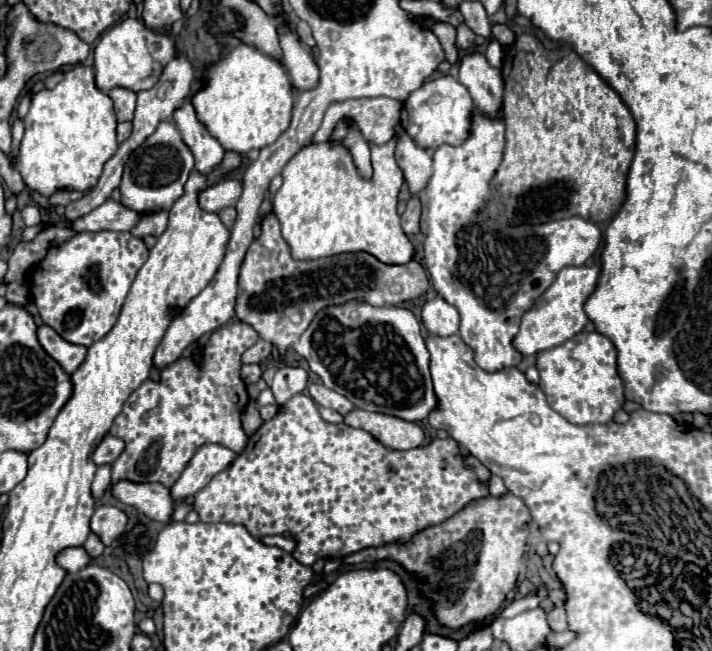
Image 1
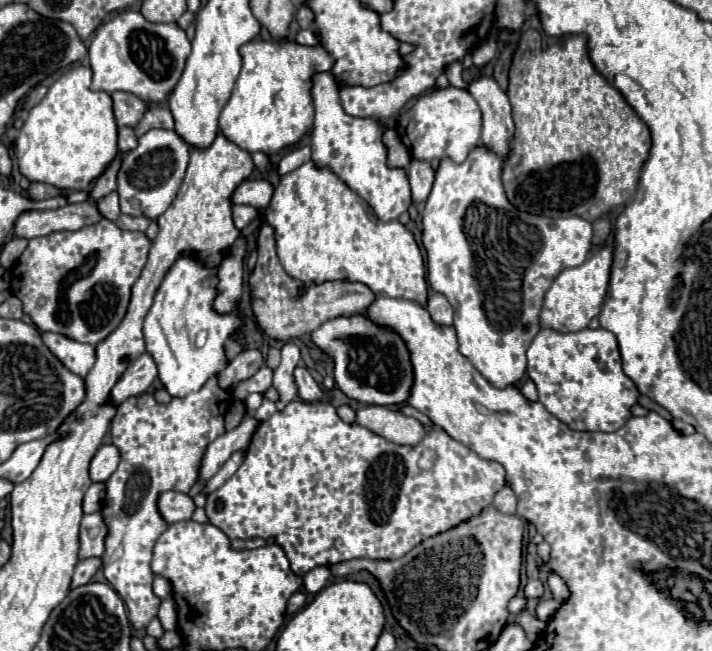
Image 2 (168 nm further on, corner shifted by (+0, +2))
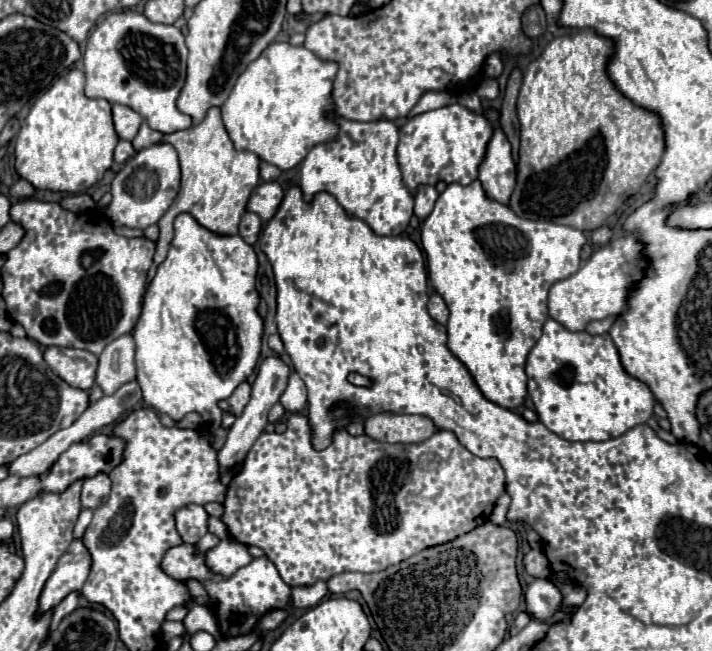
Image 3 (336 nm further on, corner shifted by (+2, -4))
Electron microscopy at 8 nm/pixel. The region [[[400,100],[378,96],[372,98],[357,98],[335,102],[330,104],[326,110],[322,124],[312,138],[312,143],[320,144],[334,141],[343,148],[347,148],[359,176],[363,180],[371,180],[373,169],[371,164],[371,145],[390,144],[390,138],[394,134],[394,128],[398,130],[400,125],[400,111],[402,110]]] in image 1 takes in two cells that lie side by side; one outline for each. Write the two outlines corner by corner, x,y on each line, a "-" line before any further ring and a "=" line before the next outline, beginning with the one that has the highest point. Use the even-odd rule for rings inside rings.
378,96
372,98
357,98
351,100
344,100
343,102
335,102
330,104
326,110
322,124
316,134
312,138
312,143
320,144
329,141
330,134
334,130
338,120
347,119
353,125
356,125
358,130
362,132
362,136
371,145
387,145
390,144
390,138
394,134
394,128
398,130
400,125
400,111
402,110
402,103
400,100
388,98
386,96
=
344,118
338,120
330,134
329,141
334,141
343,148
347,148
359,176
363,180
371,180
373,176
371,144
362,136
362,132
358,130
356,125

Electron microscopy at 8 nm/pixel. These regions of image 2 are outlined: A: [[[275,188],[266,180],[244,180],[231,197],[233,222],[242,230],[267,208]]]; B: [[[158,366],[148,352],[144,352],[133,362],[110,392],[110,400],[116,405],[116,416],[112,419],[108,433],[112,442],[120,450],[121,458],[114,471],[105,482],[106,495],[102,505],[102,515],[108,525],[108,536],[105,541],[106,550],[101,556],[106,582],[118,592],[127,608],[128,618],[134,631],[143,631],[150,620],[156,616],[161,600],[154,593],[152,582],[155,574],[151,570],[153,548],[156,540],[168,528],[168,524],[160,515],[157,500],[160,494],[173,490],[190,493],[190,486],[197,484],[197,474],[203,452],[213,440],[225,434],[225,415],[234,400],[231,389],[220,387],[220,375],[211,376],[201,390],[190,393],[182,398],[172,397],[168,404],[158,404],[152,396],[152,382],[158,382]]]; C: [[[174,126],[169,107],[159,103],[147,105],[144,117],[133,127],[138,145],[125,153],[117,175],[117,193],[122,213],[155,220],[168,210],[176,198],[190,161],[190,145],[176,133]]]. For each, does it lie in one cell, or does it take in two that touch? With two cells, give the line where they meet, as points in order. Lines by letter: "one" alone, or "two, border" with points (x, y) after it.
A: two, border (233, 205), (251, 205), (260, 212)
B: two, border (149, 392), (131, 395), (117, 407)
C: two, border (172, 129), (152, 127), (137, 137)

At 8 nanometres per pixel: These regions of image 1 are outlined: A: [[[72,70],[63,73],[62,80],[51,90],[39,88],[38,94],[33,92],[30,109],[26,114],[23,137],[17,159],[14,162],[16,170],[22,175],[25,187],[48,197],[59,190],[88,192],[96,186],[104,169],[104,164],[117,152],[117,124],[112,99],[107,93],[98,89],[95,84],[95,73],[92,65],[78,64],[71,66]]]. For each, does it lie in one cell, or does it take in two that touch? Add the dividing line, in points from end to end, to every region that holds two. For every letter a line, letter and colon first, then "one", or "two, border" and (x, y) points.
A: one

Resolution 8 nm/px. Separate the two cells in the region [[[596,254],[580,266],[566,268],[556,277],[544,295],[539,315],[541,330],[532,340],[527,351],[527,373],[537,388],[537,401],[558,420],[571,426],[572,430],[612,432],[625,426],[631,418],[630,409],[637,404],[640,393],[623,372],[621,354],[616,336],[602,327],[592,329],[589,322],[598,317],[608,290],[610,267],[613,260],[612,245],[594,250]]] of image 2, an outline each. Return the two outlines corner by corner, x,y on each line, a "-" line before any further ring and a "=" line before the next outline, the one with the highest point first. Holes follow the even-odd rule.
612,245
594,250
596,254
580,266
566,268
556,277
544,295
539,315
541,329
555,330
560,333
579,332
589,327
589,322
598,317
602,302
608,290
610,267
613,260
=
602,327
560,333
541,329
527,351
527,373
537,388
537,401
572,430
612,432
625,426
640,393
623,372
616,336

